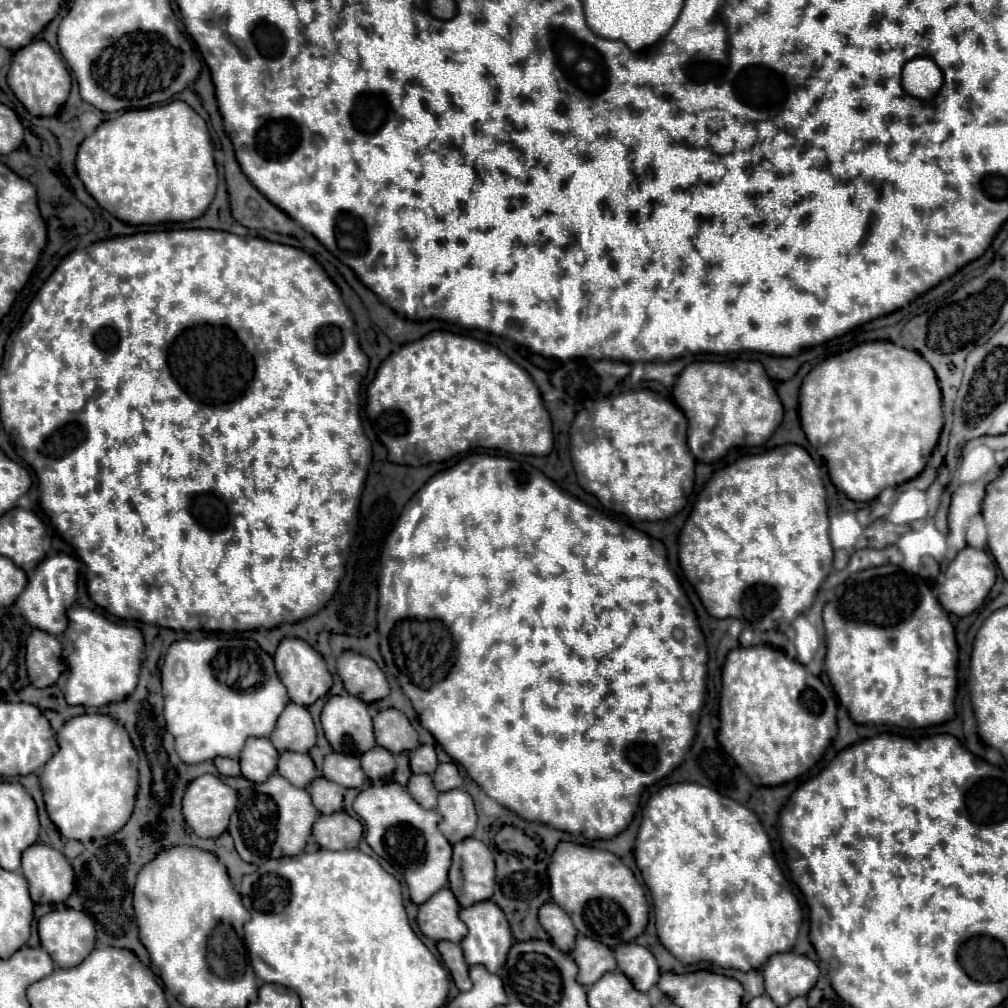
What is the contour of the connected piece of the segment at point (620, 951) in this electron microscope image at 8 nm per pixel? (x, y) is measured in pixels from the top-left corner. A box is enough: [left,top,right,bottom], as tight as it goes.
[615,943,659,991]

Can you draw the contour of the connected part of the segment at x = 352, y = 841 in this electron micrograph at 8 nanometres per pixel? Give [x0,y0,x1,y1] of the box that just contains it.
[313,811,363,851]

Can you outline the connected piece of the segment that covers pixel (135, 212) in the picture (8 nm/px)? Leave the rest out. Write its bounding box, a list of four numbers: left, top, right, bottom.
[77,101,217,225]

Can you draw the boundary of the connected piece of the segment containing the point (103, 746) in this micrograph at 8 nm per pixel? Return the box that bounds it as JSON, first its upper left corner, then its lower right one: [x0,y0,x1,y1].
[39,713,139,843]

